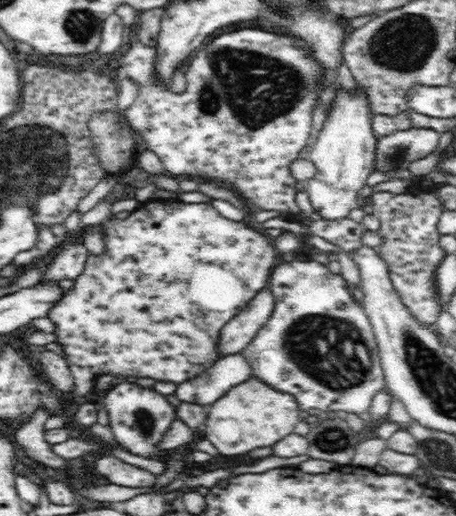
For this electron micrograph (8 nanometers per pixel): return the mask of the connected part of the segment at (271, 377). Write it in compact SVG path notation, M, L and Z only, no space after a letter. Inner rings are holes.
M303 257L289 263L279 261L272 269L268 283L275 298L271 317L242 351L252 367L252 375L279 391L295 395L301 409L344 411L357 416L366 413L375 394L386 385L370 319L362 304L353 298L347 281L341 274L331 273L325 265Z

